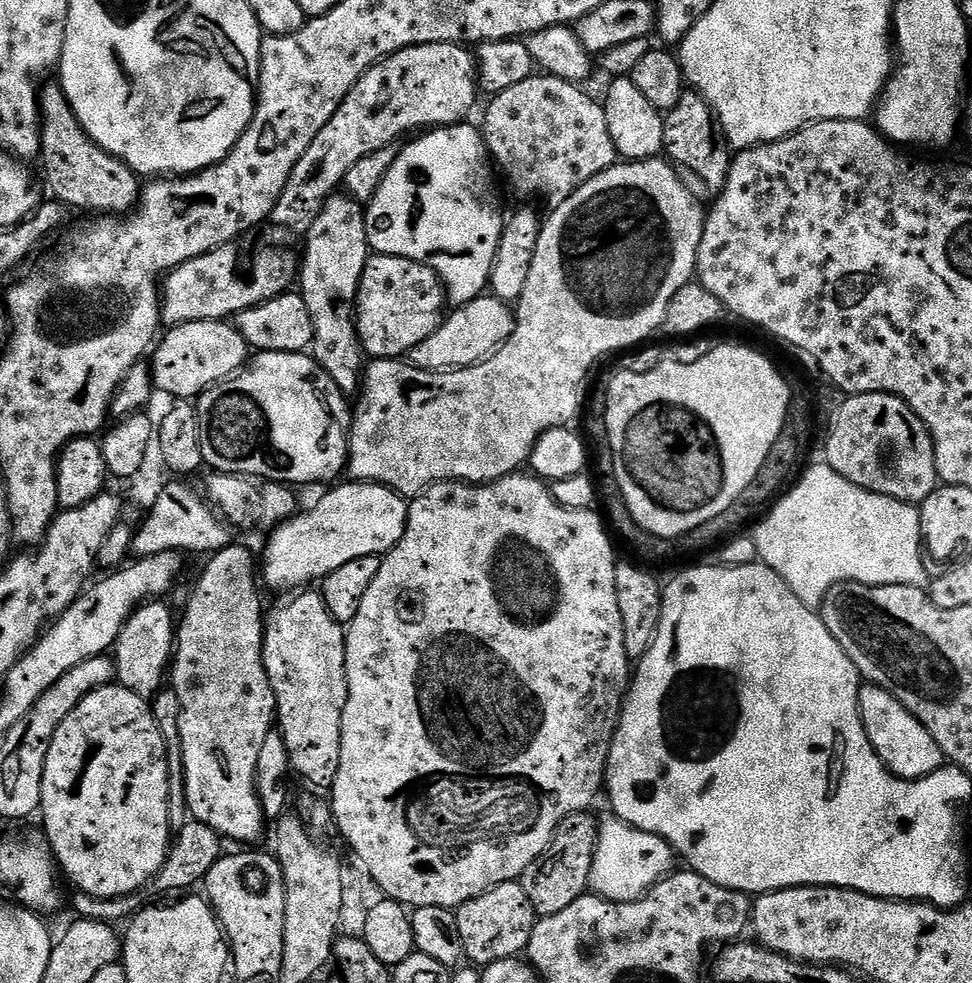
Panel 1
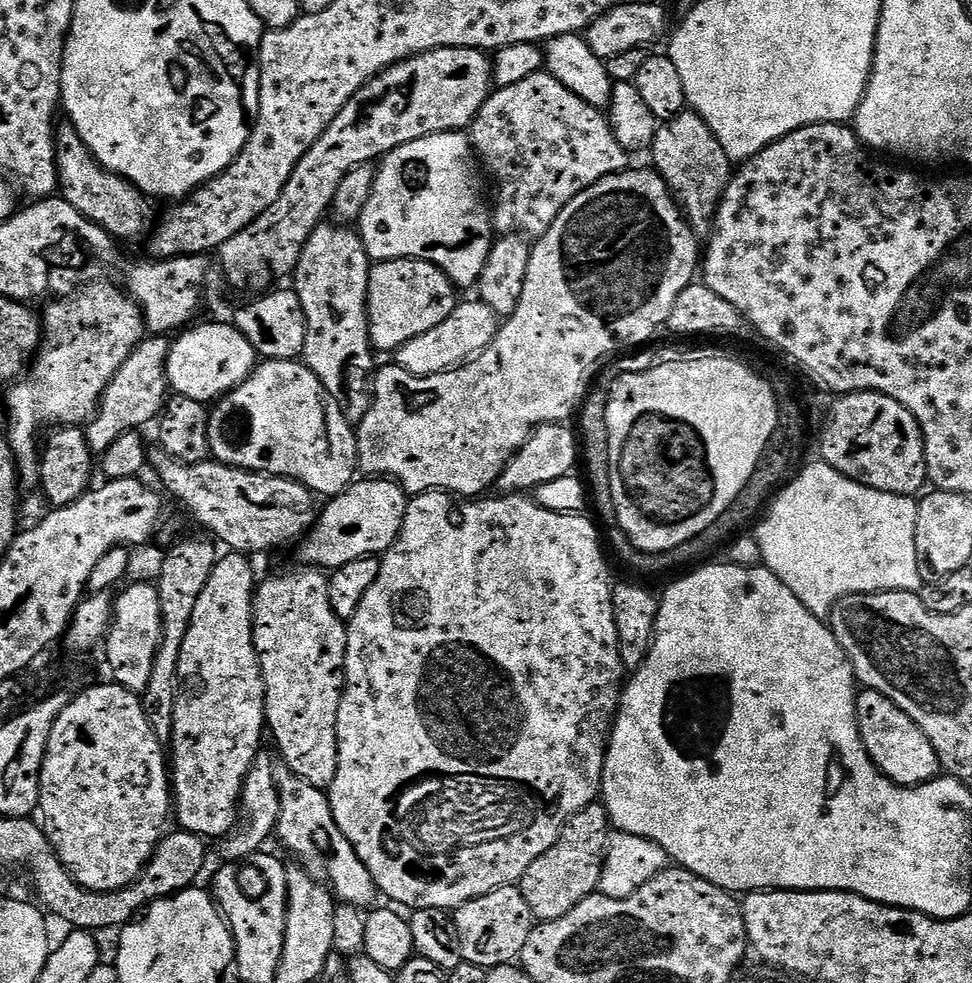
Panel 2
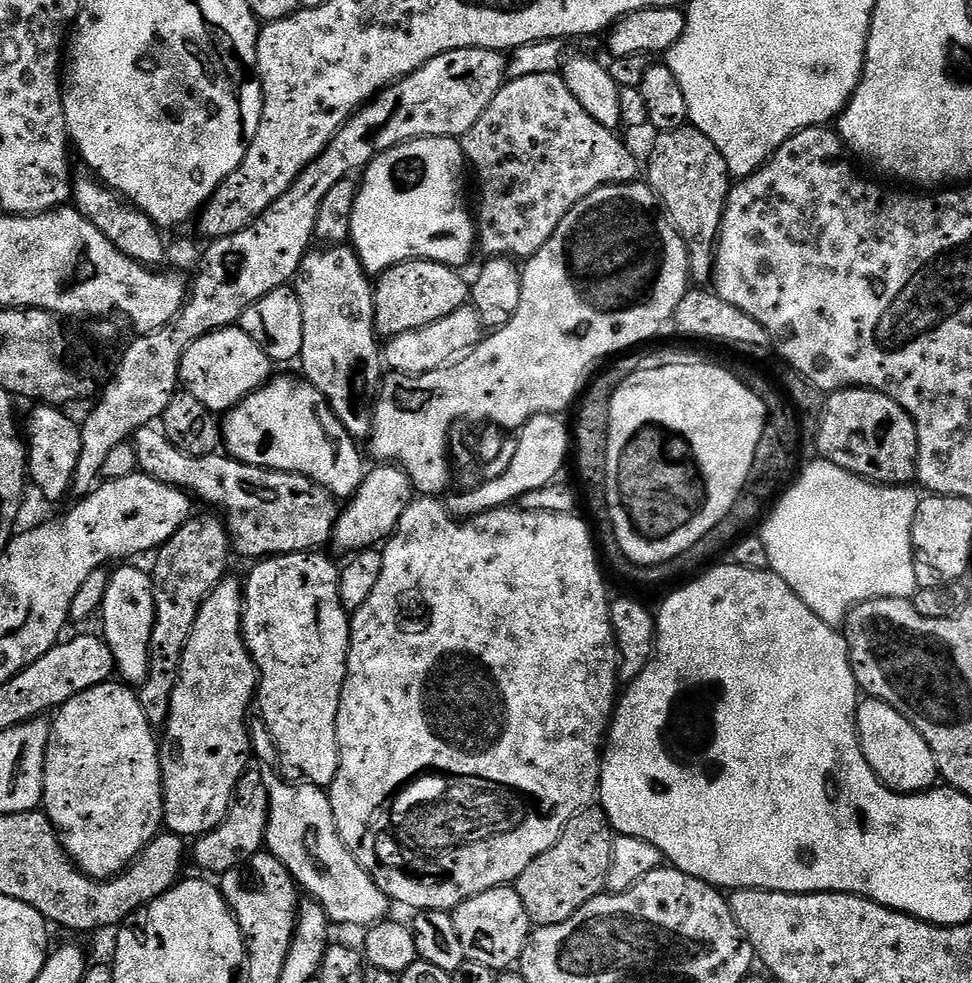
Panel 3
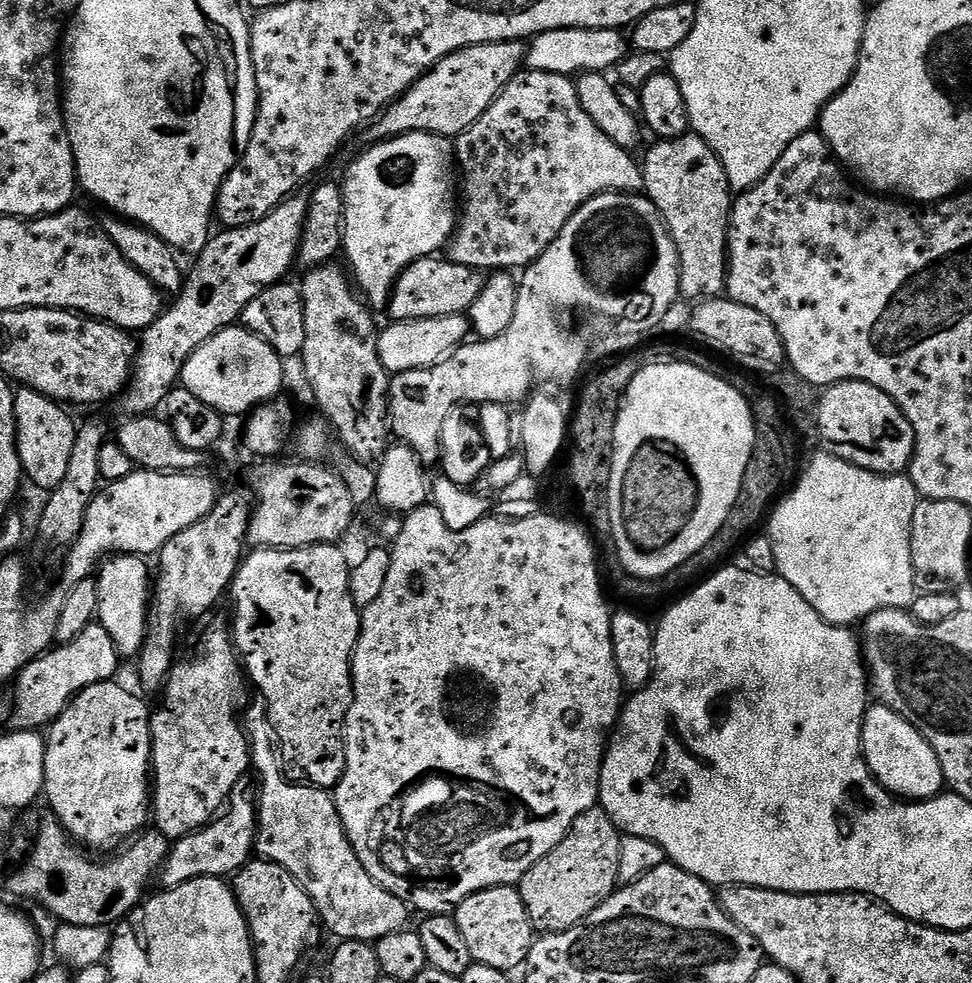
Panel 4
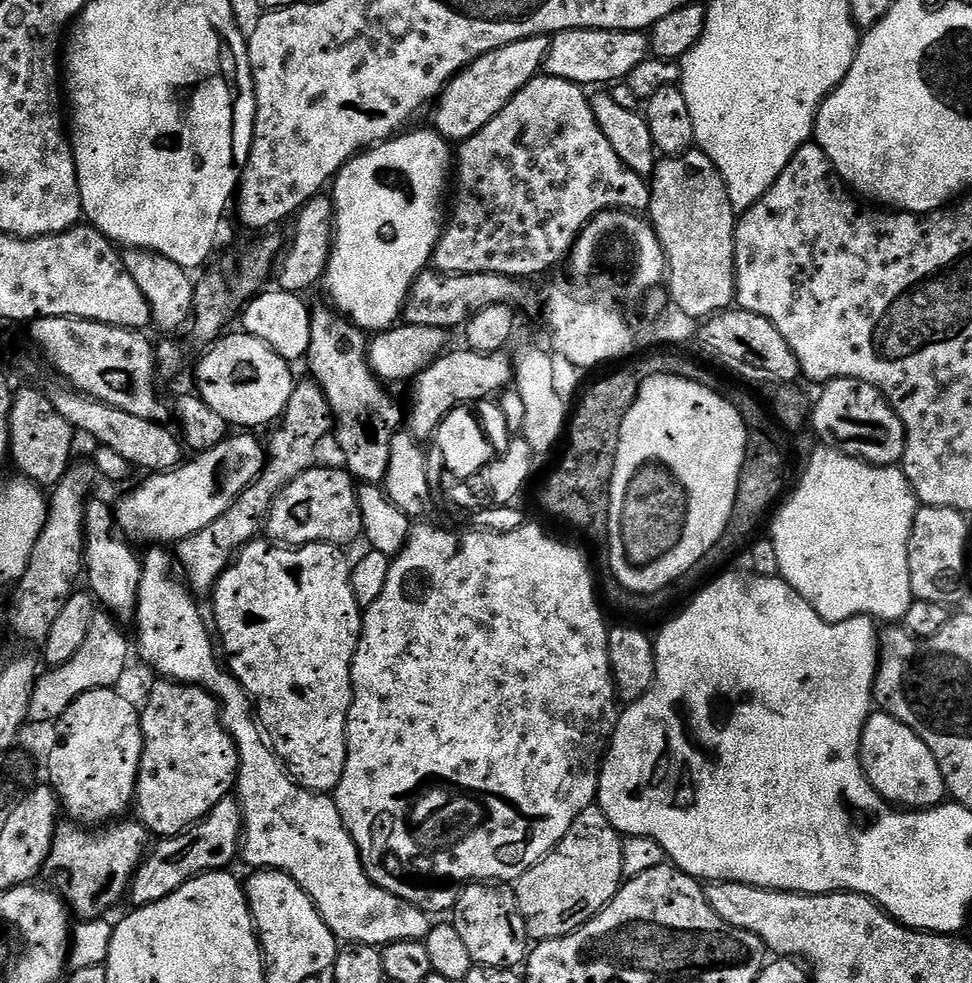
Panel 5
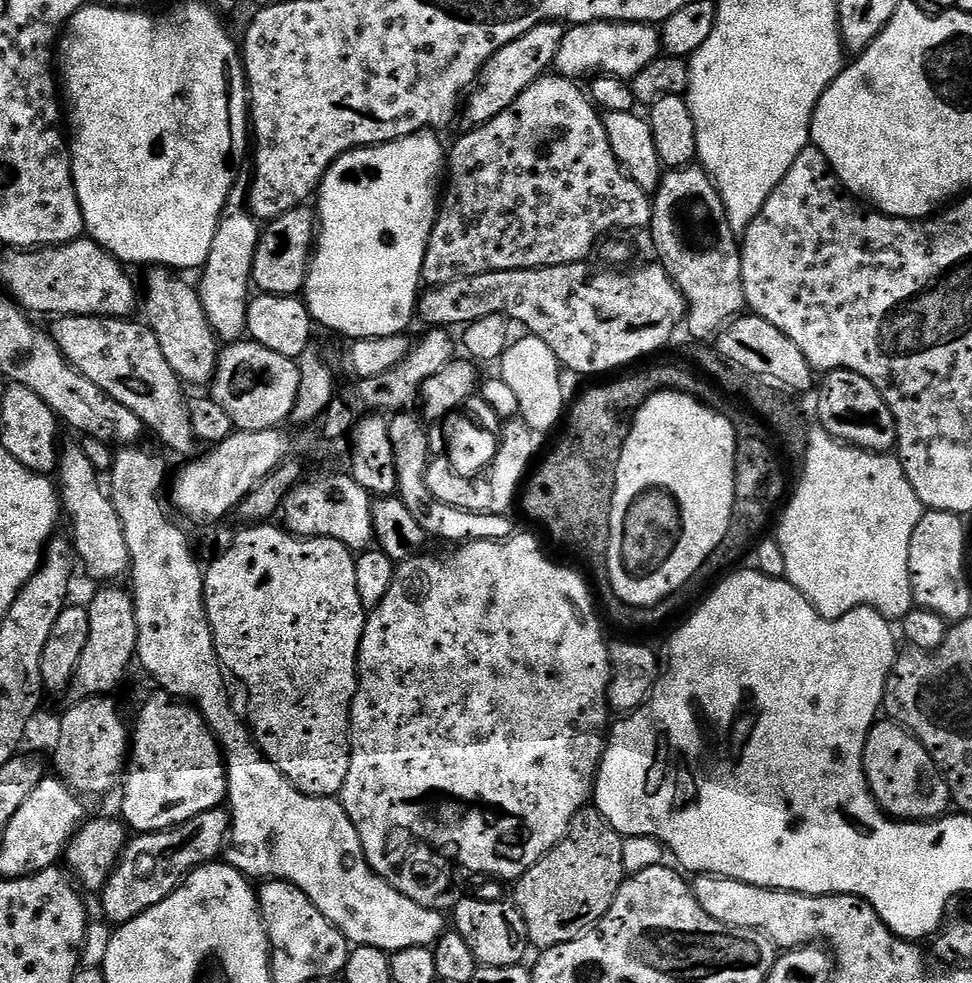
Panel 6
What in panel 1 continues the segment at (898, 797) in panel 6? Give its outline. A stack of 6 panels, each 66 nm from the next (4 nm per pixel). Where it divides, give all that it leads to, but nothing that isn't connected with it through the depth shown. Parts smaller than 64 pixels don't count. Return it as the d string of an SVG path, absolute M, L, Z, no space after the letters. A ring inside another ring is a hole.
M865 683L860 690L858 706L864 729L874 750L880 755L881 762L895 776L904 780L921 780L922 777L937 772L945 763L938 742L934 742L926 726L922 726L922 722L918 722L918 718L910 714L910 710L906 710L904 703L884 688L879 688L877 684Z

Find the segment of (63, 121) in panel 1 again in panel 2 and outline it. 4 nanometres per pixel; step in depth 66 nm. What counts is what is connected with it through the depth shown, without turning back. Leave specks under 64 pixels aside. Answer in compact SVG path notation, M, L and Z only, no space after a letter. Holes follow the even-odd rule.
M71 122L61 123L56 129L56 162L59 195L64 195L61 196L63 203L74 206L82 218L106 230L106 234L117 242L147 237L153 231L152 208L148 205L151 203L144 193L130 181L103 168Z

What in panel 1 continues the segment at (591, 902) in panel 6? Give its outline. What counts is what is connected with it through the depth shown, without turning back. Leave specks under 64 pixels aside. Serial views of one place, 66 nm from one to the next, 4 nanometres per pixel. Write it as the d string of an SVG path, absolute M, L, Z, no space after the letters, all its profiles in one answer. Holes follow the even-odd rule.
M588 810L566 814L556 827L550 846L521 874L518 882L526 890L526 898L530 898L530 906L534 906L537 917L559 914L570 902L578 902L578 898L589 891L601 825L592 814Z

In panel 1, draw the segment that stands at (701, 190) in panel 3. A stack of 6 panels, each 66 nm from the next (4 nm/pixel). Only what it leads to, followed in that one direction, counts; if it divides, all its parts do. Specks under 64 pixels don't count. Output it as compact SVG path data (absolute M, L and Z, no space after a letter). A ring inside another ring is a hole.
M685 91L678 106L674 106L674 110L670 110L664 116L663 155L677 169L697 176L712 191L712 194L719 194L724 189L724 183L728 181L728 168L732 164L733 157L718 131L718 121L712 115L711 106L701 98L699 92Z

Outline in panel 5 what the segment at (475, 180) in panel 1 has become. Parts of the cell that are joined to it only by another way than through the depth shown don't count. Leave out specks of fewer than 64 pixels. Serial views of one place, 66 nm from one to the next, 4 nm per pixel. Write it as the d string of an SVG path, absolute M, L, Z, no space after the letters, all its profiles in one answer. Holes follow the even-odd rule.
M427 130L428 132L408 132L397 134L391 140L385 140L383 144L375 145L355 156L347 164L341 166L330 184L330 195L332 205L336 208L336 223L334 225L334 239L332 241L332 256L328 260L328 268L324 274L322 288L328 291L331 307L342 316L347 316L352 323L364 329L365 333L375 334L384 332L393 327L401 319L404 304L408 300L408 292L412 289L419 272L429 267L432 252L436 243L440 240L442 231L442 212L440 216L440 199L444 196L444 183L450 180L450 144L439 132Z

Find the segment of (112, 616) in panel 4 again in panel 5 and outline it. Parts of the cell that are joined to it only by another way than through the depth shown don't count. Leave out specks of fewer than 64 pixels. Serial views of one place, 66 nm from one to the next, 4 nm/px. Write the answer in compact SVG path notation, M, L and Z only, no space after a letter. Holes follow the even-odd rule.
M96 498L89 499L84 510L84 539L84 572L86 573L86 580L88 576L87 591L94 597L97 605L103 611L115 616L117 621L131 621L136 615L138 582L142 576L141 557L138 552L136 556L135 550L132 549L135 547L127 539L118 535L118 525L113 509L111 507L107 508L102 501L96 500Z

